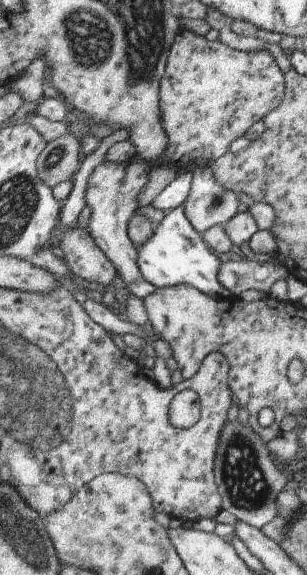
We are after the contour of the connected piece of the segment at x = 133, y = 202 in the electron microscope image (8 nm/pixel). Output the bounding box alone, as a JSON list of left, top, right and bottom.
[86,158,149,284]

